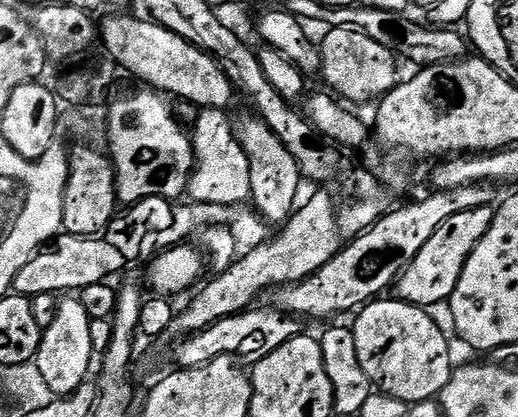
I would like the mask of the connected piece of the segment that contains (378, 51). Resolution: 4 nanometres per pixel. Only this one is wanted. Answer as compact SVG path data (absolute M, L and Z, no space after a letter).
M329 28L325 41L320 41L321 67L323 77L329 84L349 84L349 96L355 103L364 100L380 101L399 83L397 76L398 57L387 46L379 46L367 38L367 34L359 34L354 28Z

